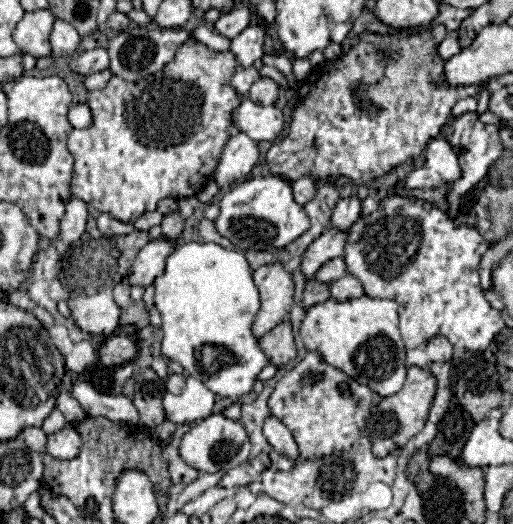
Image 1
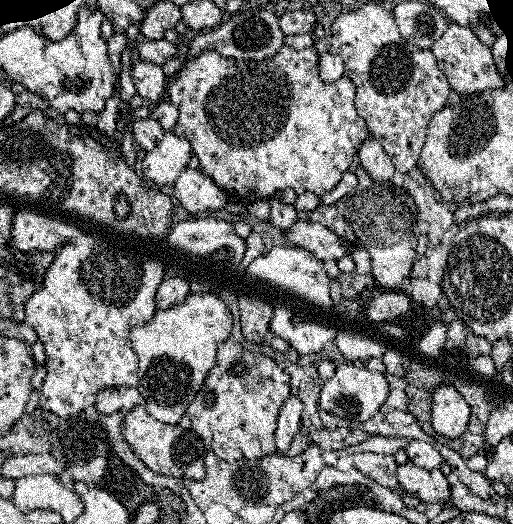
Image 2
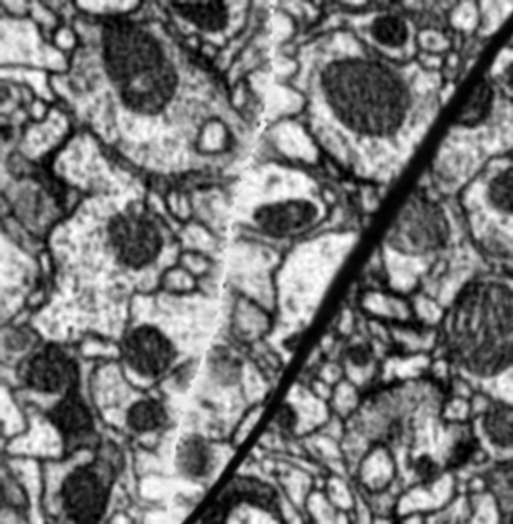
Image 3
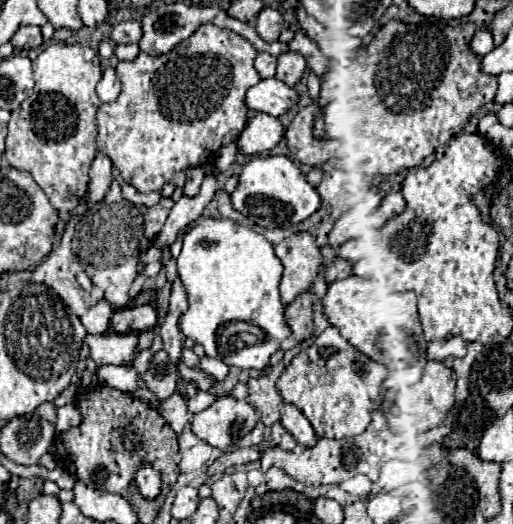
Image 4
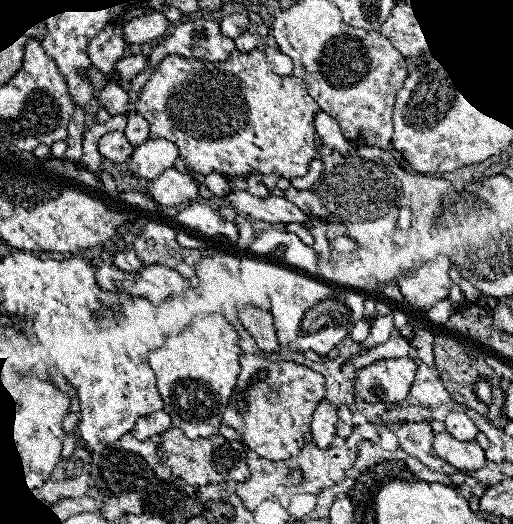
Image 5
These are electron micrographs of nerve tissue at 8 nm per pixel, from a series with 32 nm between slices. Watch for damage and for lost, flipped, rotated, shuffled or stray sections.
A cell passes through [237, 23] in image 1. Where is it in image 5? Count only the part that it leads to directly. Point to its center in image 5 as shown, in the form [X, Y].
[128, 68]

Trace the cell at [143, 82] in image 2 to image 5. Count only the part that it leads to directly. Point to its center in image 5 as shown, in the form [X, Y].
[114, 99]

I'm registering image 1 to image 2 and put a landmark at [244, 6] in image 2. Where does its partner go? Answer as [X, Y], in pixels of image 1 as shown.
[134, 23]

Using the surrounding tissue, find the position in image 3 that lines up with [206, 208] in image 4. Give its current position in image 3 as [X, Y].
[355, 221]

